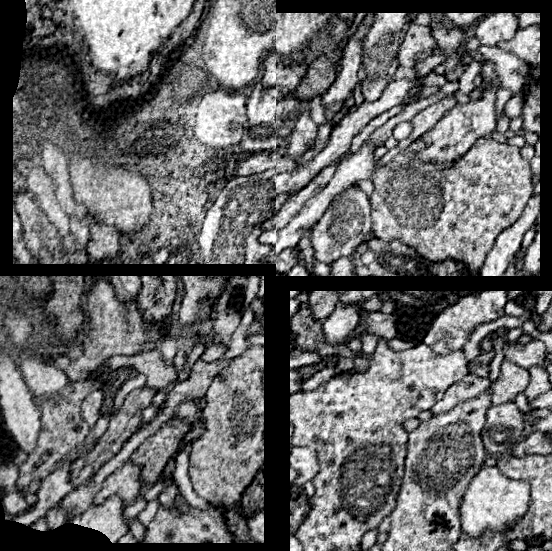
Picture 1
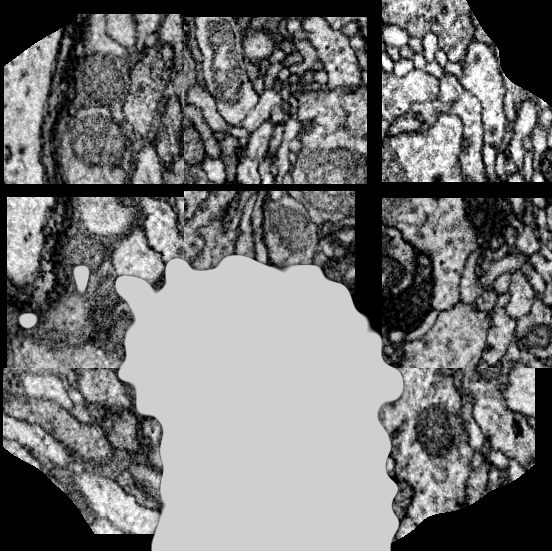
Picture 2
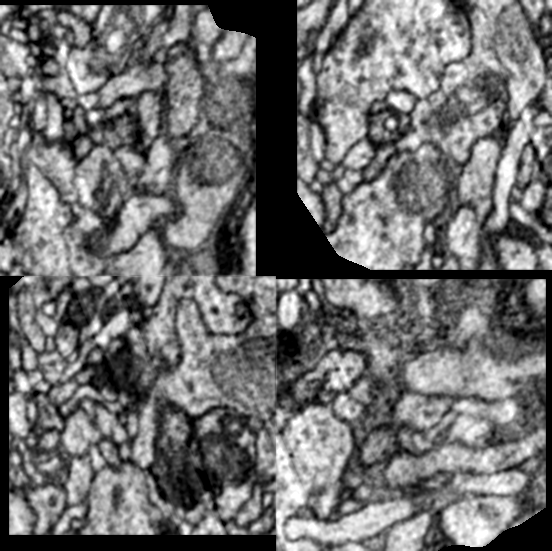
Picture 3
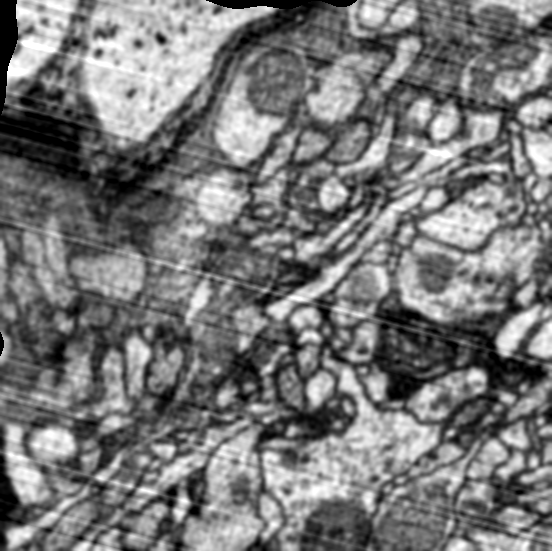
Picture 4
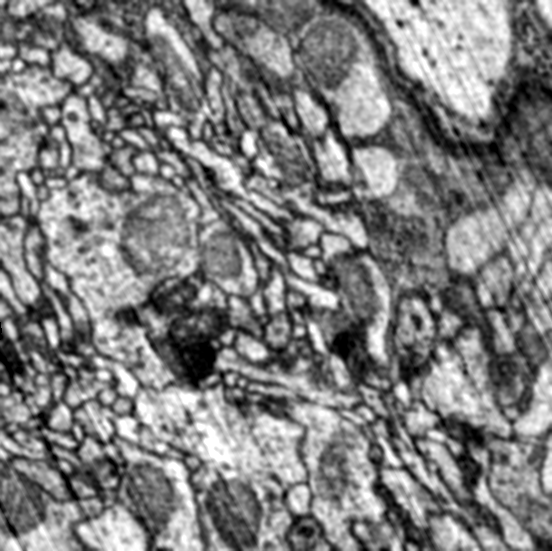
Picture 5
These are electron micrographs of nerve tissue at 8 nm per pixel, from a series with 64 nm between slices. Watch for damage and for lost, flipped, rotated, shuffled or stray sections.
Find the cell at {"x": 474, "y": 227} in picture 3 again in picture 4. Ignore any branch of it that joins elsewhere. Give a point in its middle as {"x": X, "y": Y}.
{"x": 107, "y": 546}

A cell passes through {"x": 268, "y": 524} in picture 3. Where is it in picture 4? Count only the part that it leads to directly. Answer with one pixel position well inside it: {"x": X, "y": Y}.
{"x": 308, "y": 357}

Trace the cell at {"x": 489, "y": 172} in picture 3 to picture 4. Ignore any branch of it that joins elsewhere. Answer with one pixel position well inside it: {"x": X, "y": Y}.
{"x": 141, "y": 531}

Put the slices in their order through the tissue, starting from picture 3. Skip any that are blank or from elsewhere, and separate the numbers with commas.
3, 2, 5, 1, 4

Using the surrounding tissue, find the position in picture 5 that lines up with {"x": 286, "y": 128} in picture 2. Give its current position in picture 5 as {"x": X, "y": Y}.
{"x": 165, "y": 153}

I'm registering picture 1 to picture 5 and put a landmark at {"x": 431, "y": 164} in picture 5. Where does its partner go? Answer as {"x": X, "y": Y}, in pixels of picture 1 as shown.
{"x": 162, "y": 107}

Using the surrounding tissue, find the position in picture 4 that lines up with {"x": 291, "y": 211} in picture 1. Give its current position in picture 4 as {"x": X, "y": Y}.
{"x": 311, "y": 269}

